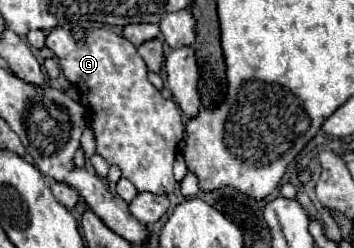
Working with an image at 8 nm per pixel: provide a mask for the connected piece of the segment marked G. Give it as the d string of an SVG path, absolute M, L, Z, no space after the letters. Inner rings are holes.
M55 27L47 35L47 47L57 55L65 77L77 83L81 93L87 97L91 107L91 127L97 137L97 153L107 159L109 165L119 165L123 177L127 177L137 191L149 191L157 195L167 195L175 187L173 161L177 153L177 143L185 135L185 125L181 109L173 99L163 99L161 91L155 89L147 79L147 65L137 53L137 49L125 39L107 29L91 29L85 41L75 41L67 27Z

